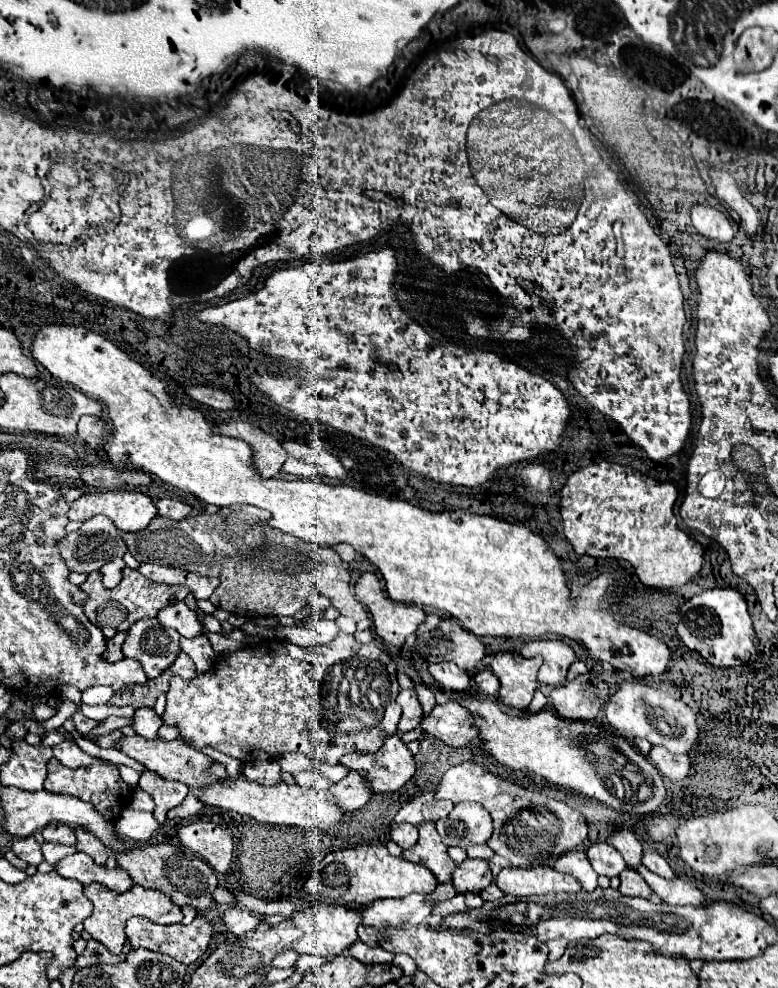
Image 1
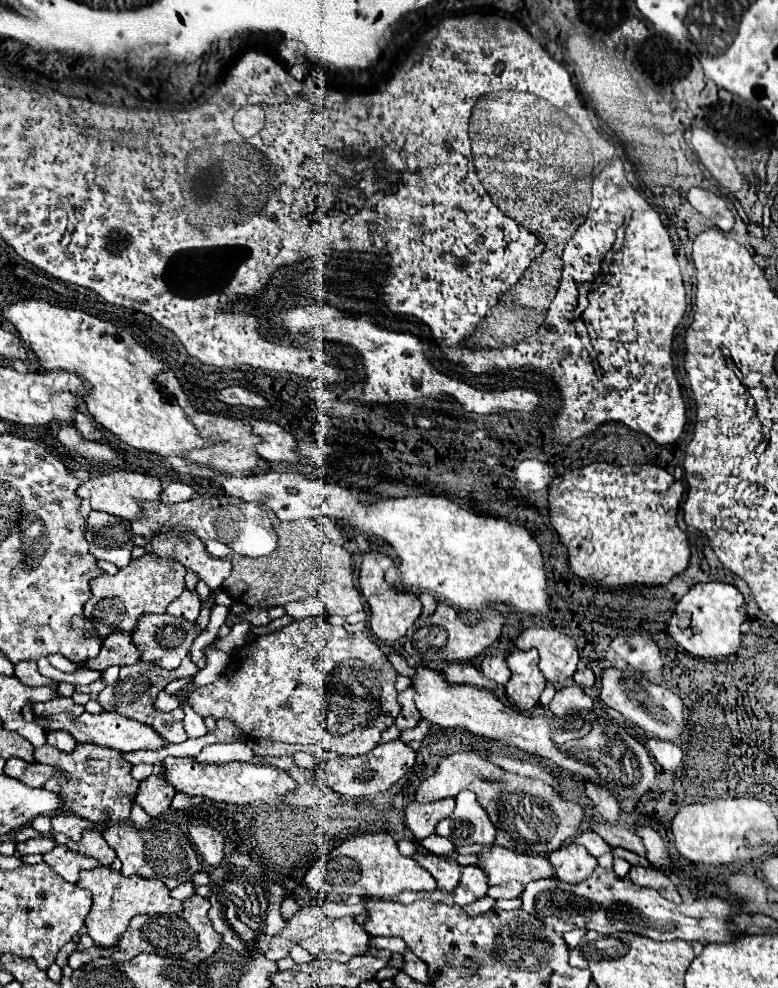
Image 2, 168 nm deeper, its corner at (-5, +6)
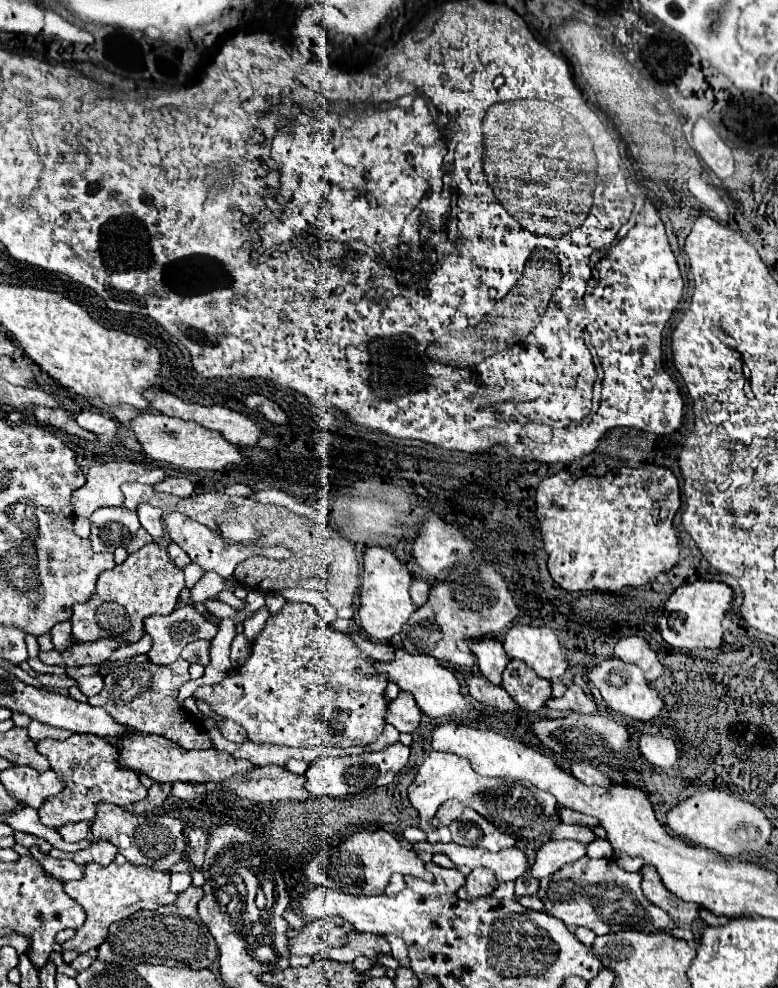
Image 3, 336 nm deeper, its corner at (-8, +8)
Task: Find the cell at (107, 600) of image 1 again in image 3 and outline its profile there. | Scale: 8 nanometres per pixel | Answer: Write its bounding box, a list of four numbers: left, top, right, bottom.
[72,543,184,643]

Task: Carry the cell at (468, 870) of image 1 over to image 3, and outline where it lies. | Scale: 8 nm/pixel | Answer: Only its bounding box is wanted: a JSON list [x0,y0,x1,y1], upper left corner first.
[456,867,498,899]

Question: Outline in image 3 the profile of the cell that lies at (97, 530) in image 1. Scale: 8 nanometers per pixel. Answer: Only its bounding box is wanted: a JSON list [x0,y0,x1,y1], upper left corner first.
[90,507,140,553]

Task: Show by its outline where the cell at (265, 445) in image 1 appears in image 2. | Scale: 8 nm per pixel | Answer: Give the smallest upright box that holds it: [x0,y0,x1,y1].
[189,413,261,473]

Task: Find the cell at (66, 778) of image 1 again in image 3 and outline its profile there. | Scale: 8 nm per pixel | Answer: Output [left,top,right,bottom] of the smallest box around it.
[38,733,146,829]

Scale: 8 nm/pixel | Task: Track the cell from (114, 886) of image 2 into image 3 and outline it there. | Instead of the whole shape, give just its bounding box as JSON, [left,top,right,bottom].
[62,863,176,953]

